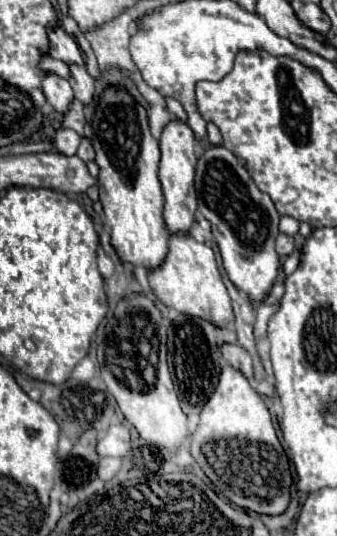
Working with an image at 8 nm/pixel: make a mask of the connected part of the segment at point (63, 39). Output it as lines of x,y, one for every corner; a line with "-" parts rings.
55,27
55,29
49,29
49,41
51,41
51,51
49,55
53,59
59,59
67,65
79,65
83,67
85,61
83,61
83,55
81,55
81,49
79,45
75,43
75,39
71,39
63,27

